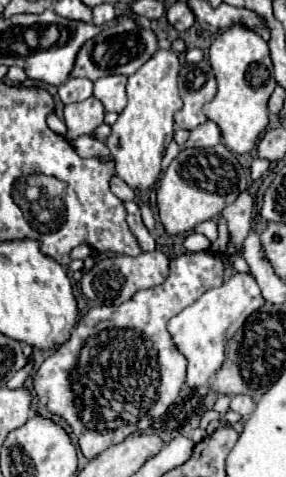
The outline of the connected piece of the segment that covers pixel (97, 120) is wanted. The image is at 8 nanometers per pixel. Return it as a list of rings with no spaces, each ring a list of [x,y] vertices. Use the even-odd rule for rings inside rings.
[[[89,97],[87,101],[81,103],[65,105],[63,109],[63,119],[67,125],[65,137],[69,141],[75,141],[79,135],[93,133],[103,123],[103,117],[105,117],[105,109],[95,97]]]

